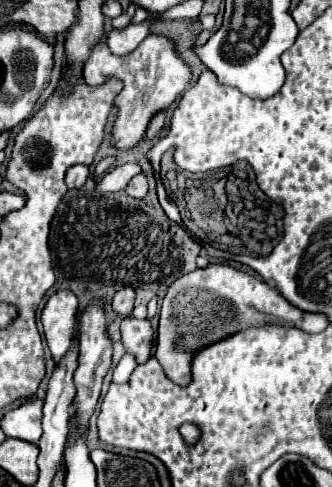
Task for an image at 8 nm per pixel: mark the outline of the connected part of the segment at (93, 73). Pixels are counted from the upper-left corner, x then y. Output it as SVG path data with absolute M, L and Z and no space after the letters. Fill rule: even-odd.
M148 35L136 47L136 51L126 57L116 57L110 53L110 49L104 47L106 45L100 43L100 49L92 49L88 65L84 65L84 81L98 87L110 77L116 77L124 83L122 91L116 97L118 119L114 123L112 143L120 149L130 149L144 137L152 115L160 109L168 109L172 101L186 91L192 77L190 67L172 51L172 39L166 35Z

